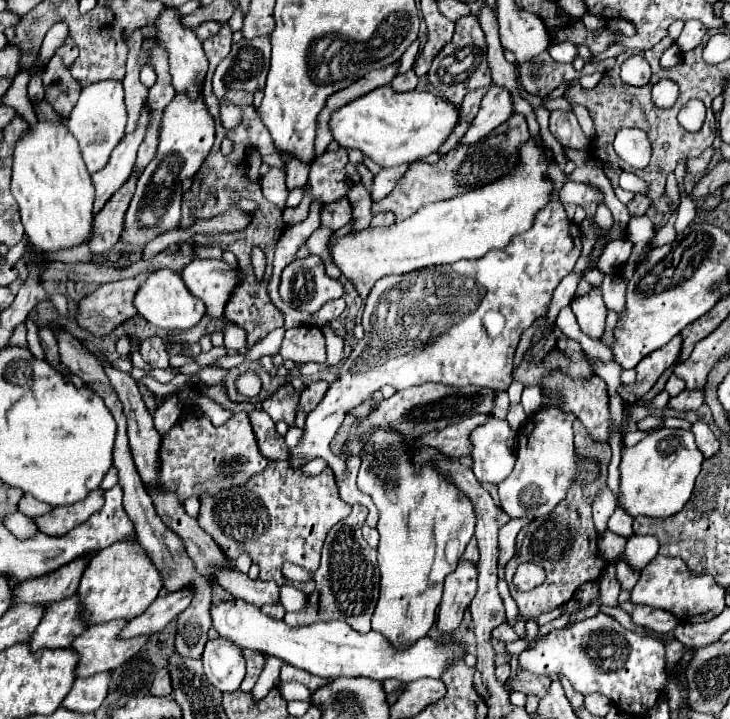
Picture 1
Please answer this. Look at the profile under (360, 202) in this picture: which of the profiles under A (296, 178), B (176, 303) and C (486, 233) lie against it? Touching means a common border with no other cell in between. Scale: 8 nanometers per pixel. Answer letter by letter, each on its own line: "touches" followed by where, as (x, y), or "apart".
A: apart
B: apart
C: touches (360, 230)

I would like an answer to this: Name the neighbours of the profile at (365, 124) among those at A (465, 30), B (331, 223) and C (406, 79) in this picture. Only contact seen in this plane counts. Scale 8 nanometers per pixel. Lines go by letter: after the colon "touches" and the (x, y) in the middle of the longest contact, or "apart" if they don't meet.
A: touches (443, 98)
B: apart
C: touches (402, 91)

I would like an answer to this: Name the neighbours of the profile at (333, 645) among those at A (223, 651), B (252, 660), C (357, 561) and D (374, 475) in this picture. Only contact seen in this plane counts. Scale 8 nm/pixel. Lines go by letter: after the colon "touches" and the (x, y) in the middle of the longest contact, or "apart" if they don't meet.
A: touches (233, 641)
B: touches (255, 650)
C: touches (328, 620)
D: touches (393, 645)

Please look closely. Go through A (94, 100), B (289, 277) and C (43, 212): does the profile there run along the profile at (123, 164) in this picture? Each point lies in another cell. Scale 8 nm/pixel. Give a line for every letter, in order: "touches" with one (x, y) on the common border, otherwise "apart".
A: touches (110, 156)
B: apart
C: touches (94, 195)

